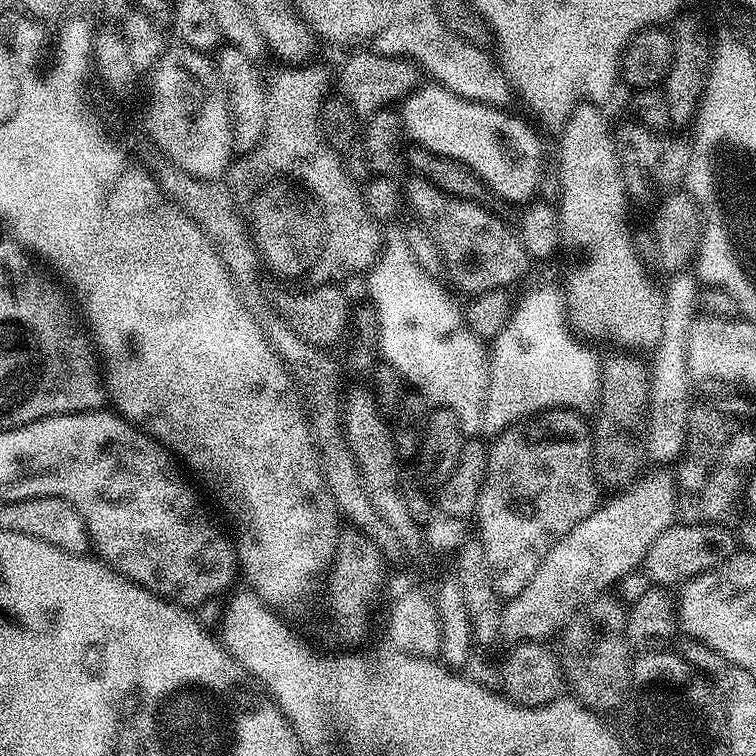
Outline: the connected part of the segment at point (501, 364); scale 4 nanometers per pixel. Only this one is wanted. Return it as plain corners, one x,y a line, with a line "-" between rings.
559,287
538,288
528,293
521,302
519,299
506,326
490,344
488,389
480,419
480,432
488,435
488,438
495,438
513,424
554,408
567,408
581,414
591,413
597,407
600,398
601,361
598,356
596,360
595,354
587,347
591,348
578,339
568,323
566,297

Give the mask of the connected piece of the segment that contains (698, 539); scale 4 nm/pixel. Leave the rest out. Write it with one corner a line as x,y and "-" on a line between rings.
701,522
699,524
672,524
648,548
644,555
642,568
656,586
673,586
687,582
693,576
700,576
709,572
715,564
720,563
725,556
731,556
737,551
738,544
733,533
726,528
719,528
716,524

